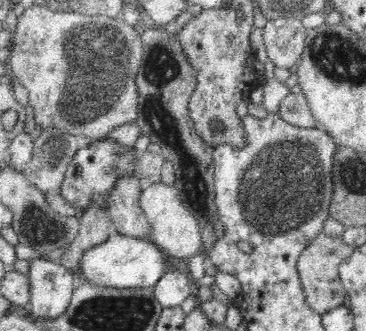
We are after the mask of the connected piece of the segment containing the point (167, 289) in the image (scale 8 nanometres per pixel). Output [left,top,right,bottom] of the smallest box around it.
[154,271,195,307]

